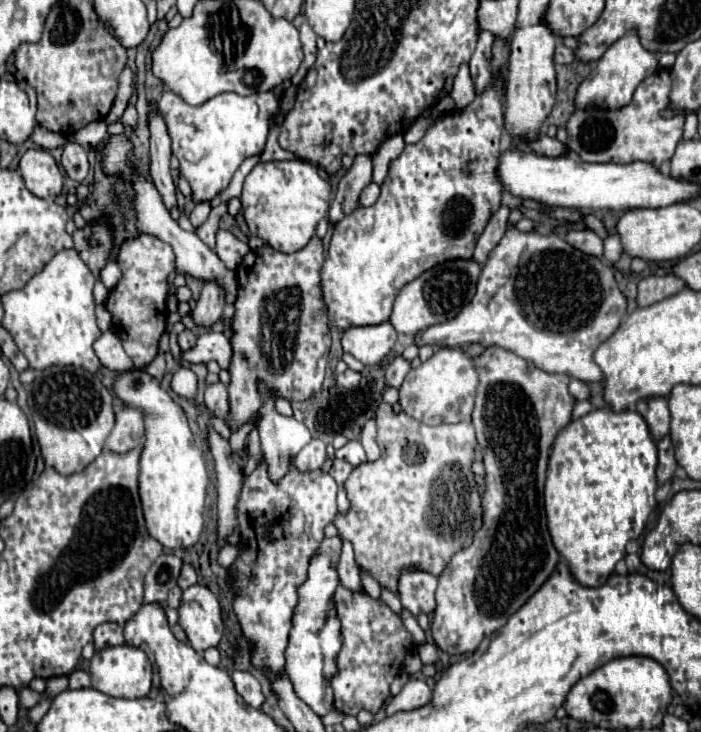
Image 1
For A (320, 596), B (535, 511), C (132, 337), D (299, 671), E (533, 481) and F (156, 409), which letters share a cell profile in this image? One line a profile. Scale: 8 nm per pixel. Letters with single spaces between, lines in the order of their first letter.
A D
B E
C
F

